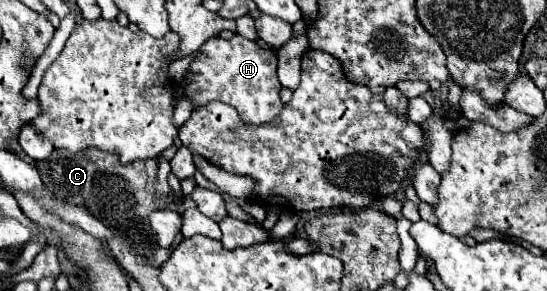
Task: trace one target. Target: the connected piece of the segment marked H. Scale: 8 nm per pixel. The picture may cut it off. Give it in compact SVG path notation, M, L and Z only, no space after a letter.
M233 34L231 40L223 40L213 36L201 46L201 54L191 64L189 72L193 78L185 88L185 94L191 98L195 106L203 106L205 102L219 100L233 106L241 120L247 124L265 124L271 122L283 102L279 98L279 78L277 78L277 60L273 50L261 48L257 42L247 40L239 34Z

